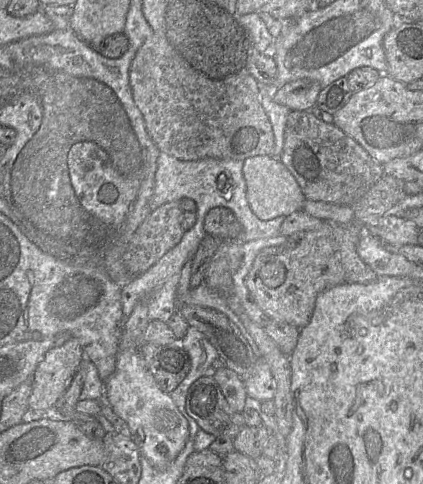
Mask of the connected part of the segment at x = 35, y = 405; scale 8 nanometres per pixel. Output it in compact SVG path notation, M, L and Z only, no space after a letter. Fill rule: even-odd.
M74 337L51 348L33 375L29 407L35 411L51 412L69 387L83 359L83 347Z

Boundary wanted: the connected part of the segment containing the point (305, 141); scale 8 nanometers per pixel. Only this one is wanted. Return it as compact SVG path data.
M292 110L289 113L279 159L295 177L305 197L313 201L351 206L384 175L383 165L375 161L358 142L333 123L316 118L310 111Z

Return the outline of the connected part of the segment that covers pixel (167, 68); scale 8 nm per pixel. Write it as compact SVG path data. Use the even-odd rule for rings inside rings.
M153 32L136 52L129 71L129 83L147 132L161 153L183 161L206 158L245 160L258 155L273 156L274 132L260 101L260 84L249 71L225 79L209 78L194 69L174 49L165 32Z

